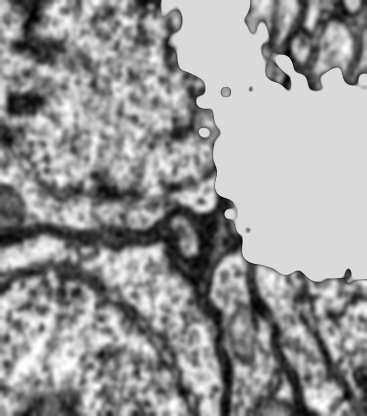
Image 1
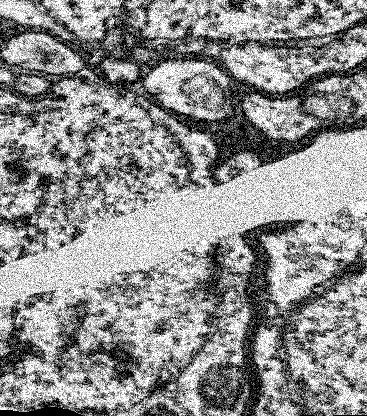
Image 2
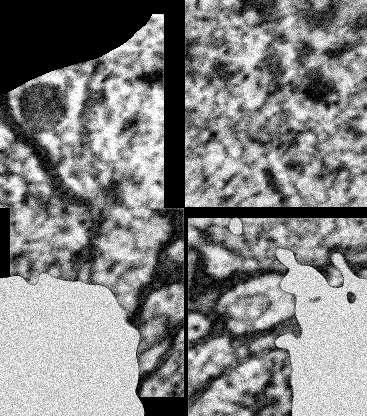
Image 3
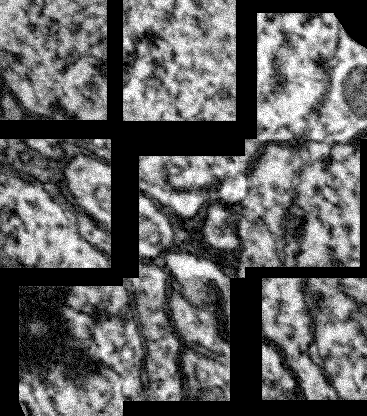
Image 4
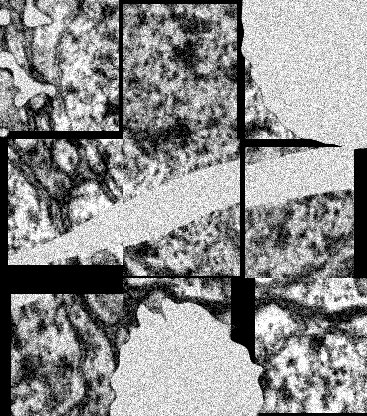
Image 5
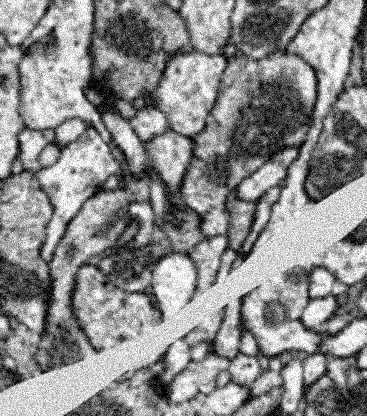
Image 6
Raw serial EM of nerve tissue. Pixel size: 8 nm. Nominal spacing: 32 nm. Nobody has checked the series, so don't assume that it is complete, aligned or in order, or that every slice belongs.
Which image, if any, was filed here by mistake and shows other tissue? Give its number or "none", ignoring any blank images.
6

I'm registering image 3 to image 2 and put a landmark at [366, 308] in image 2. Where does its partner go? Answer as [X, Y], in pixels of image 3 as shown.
[40, 225]

